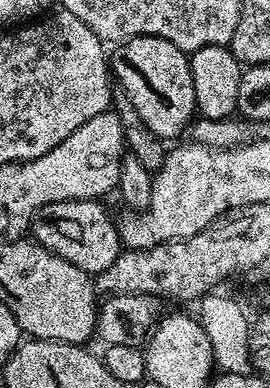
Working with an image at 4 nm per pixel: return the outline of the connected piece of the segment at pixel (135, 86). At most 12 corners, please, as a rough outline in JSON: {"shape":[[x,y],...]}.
{"shape":[[160,36],[108,58],[144,124],[163,140],[196,118],[187,51]]}

